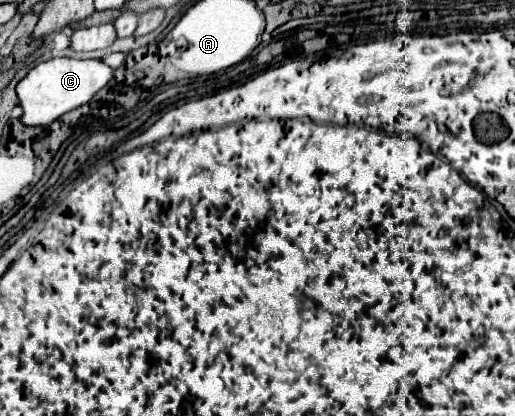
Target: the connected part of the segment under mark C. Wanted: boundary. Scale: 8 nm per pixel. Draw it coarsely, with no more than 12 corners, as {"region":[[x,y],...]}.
{"region":[[53,58],[17,84],[21,120],[47,126],[113,78],[103,60]]}

